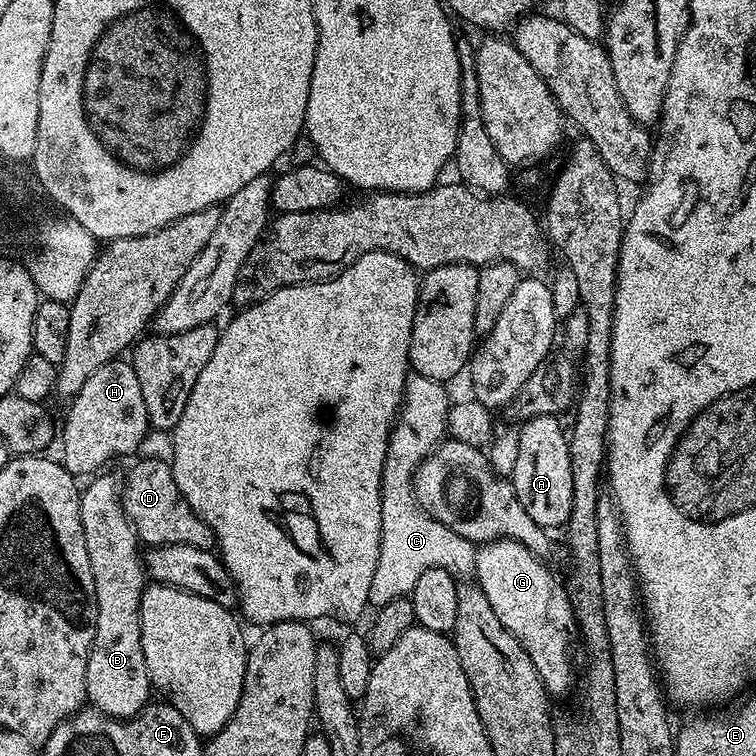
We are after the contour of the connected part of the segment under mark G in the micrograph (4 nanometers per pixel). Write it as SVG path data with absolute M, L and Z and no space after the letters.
M490 540L475 551L474 580L490 606L494 606L498 622L530 654L530 662L534 662L545 690L550 694L566 691L572 684L572 656L568 651L572 648L572 636L574 640L574 617L565 585L556 581L541 557L513 540Z

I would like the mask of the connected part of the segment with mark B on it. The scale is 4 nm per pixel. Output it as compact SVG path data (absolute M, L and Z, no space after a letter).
M104 474L93 475L93 480L88 485L83 485L80 494L82 534L86 534L86 554L90 554L90 570L94 574L96 595L96 629L86 662L87 703L116 720L128 720L144 709L151 697L148 695L153 695L154 692L146 674L146 658L142 658L140 629L140 603L146 587L146 570L142 565L142 548L137 541L136 531L132 529L132 523L126 518L124 507L120 505L121 481L117 477L115 480L112 476L100 475Z

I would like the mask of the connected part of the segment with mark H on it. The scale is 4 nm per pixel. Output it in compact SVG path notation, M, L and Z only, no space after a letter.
M117 358L98 366L98 370L94 370L94 374L86 378L82 390L71 397L69 404L72 405L69 406L68 417L64 420L64 437L60 440L60 448L64 451L64 469L77 478L83 477L83 472L91 473L93 470L103 469L100 467L115 456L128 456L131 452L138 451L140 443L150 433L146 402L142 402L142 386L138 386L138 374L134 374L134 366L127 359Z

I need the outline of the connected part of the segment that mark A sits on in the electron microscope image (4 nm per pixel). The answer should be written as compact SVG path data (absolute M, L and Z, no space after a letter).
M530 416L518 428L518 454L514 461L514 468L510 483L518 502L522 502L522 510L534 518L539 528L545 530L563 529L570 518L572 505L572 475L570 474L570 450L566 428L559 424L556 416Z

